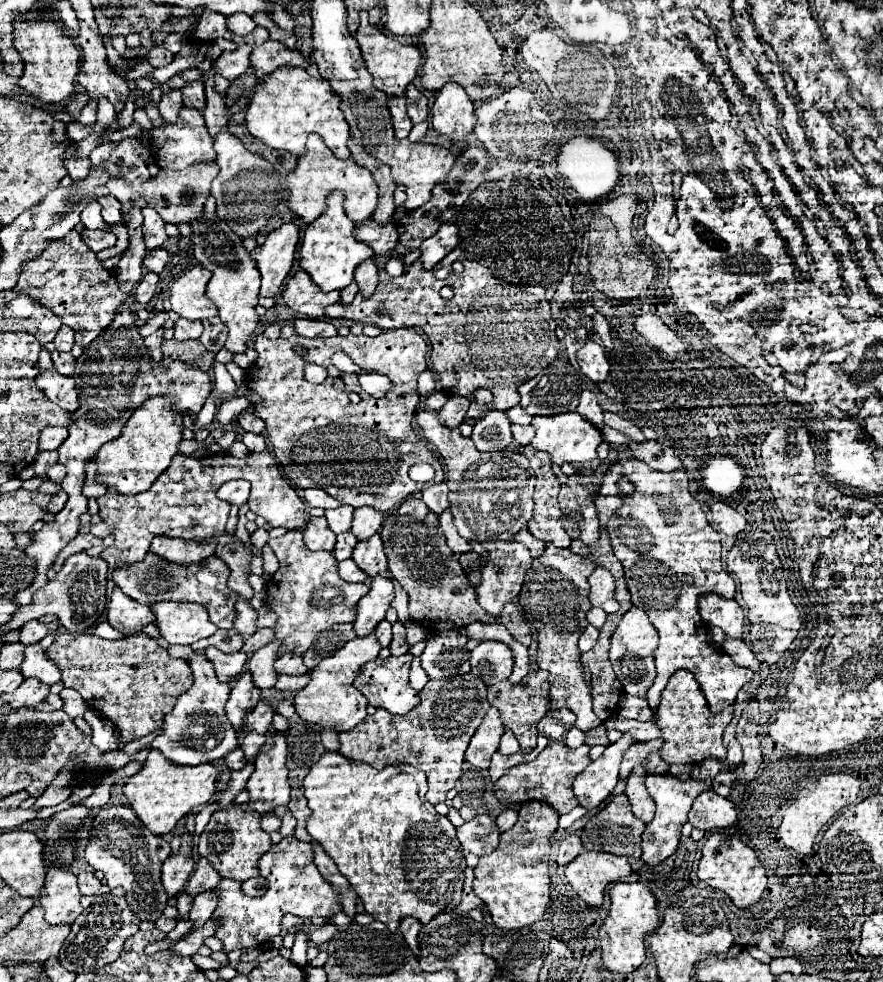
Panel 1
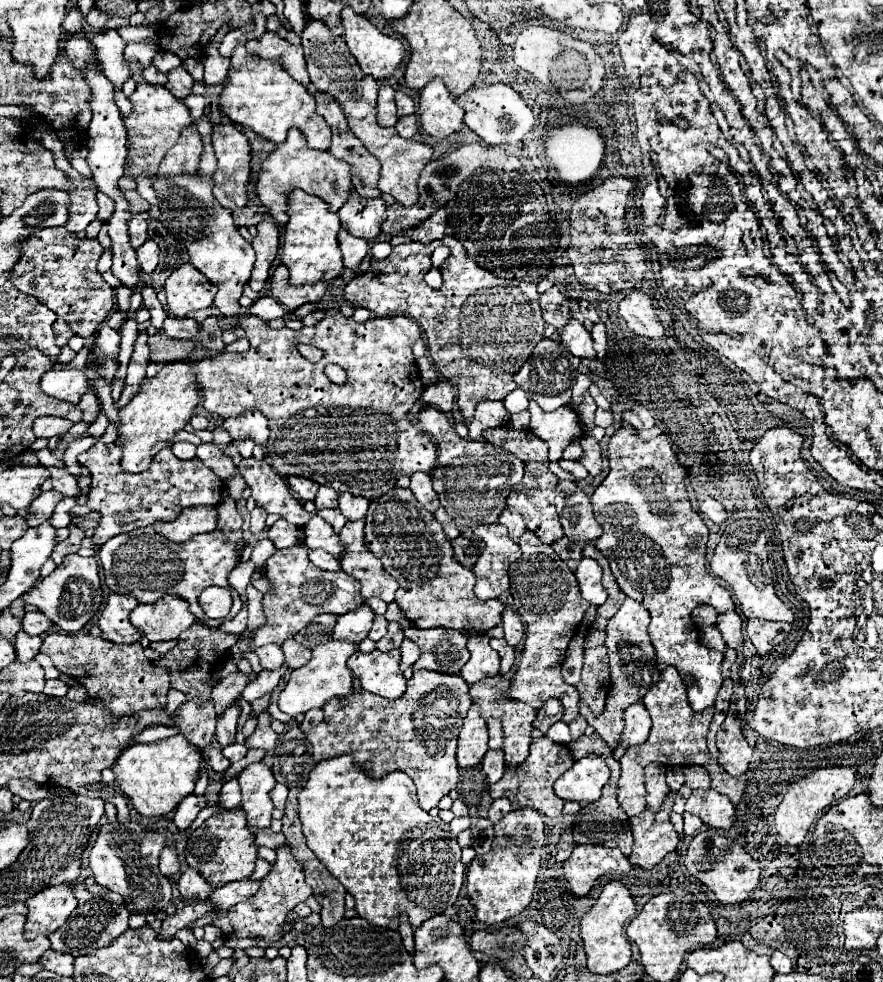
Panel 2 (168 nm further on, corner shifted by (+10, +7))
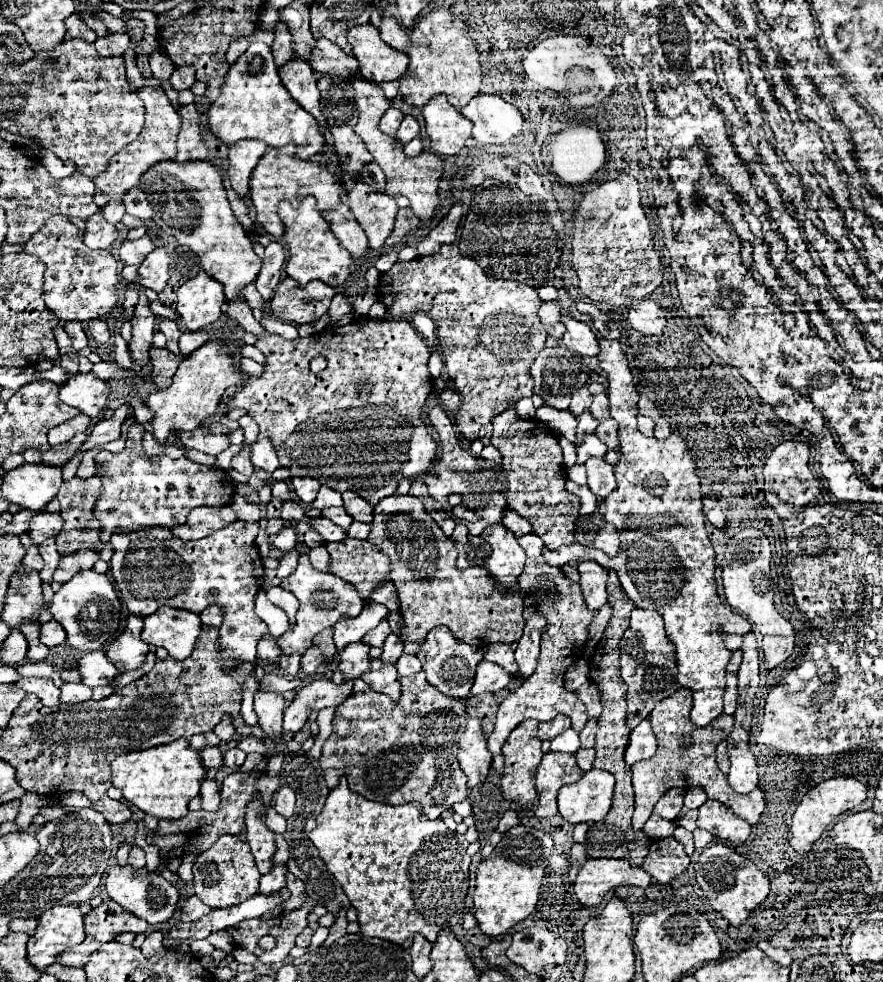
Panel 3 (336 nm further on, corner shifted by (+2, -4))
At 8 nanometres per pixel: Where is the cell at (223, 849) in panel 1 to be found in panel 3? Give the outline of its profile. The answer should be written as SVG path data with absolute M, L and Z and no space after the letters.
M222 835L208 851L194 861L194 893L212 909L226 909L258 893L260 871L252 859L246 841L234 835Z

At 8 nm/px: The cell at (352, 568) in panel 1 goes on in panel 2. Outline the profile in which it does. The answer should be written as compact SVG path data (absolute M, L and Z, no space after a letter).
M310 550L310 560L320 570L330 570L330 572L338 572L340 570L340 562L332 554L328 554L324 550Z

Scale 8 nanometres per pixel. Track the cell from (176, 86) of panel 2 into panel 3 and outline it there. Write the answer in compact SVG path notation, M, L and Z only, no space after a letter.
M182 65L182 67L176 67L172 77L170 77L170 83L172 87L180 93L184 89L190 89L192 83L194 83L194 67L188 67L188 65Z

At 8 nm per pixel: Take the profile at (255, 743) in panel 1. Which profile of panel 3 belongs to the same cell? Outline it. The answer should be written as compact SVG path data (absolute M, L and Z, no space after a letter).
M242 737L238 743L236 743L238 749L242 749L244 753L252 753L252 751L258 751L258 753L266 753L266 747L264 747L264 741L256 739L256 737Z

